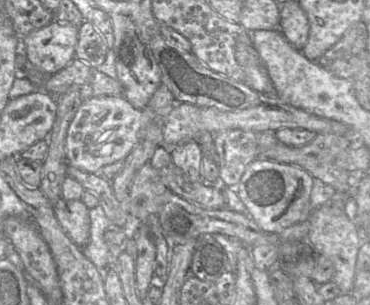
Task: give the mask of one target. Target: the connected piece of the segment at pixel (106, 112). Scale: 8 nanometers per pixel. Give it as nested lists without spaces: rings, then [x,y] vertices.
[[[102,96],[81,103],[71,121],[65,153],[69,165],[85,172],[97,174],[104,166],[123,161],[142,140],[142,130],[155,120],[152,109],[134,108],[124,96]]]

